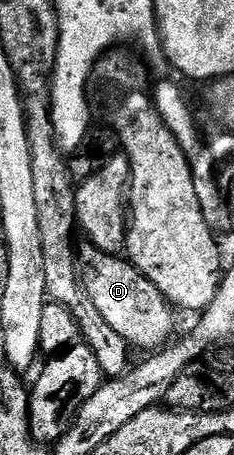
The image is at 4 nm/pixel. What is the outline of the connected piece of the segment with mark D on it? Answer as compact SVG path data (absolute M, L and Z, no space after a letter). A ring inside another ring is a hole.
M85 244L79 250L79 277L85 298L95 304L99 316L103 316L130 347L138 346L144 352L153 352L170 341L174 313L171 304L161 295L159 288L143 276L143 272L134 268L132 262Z

